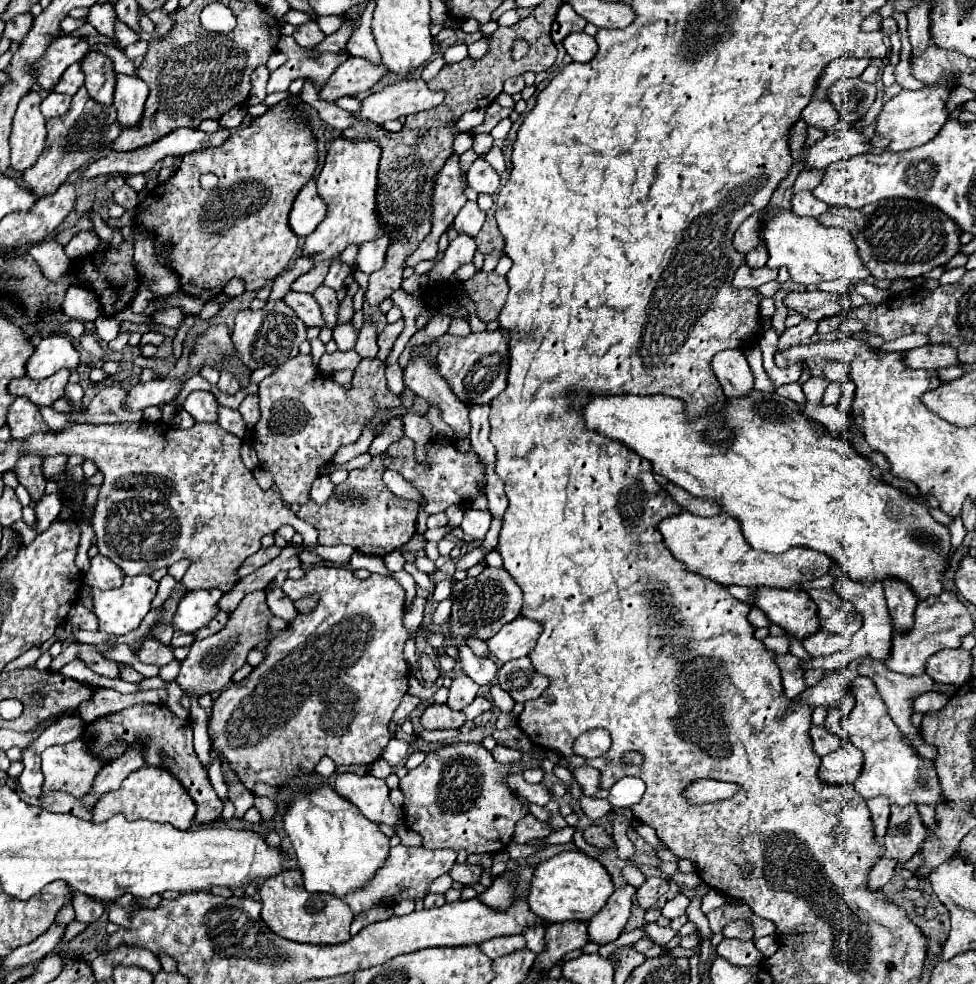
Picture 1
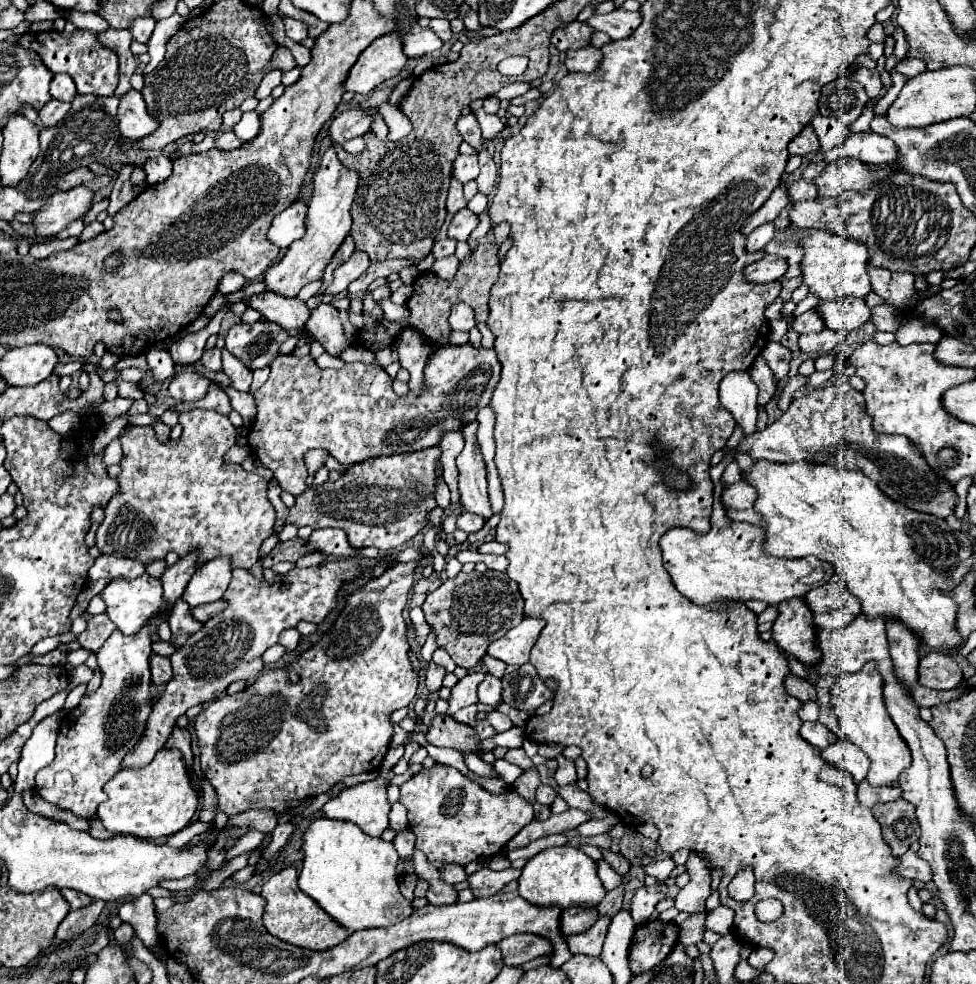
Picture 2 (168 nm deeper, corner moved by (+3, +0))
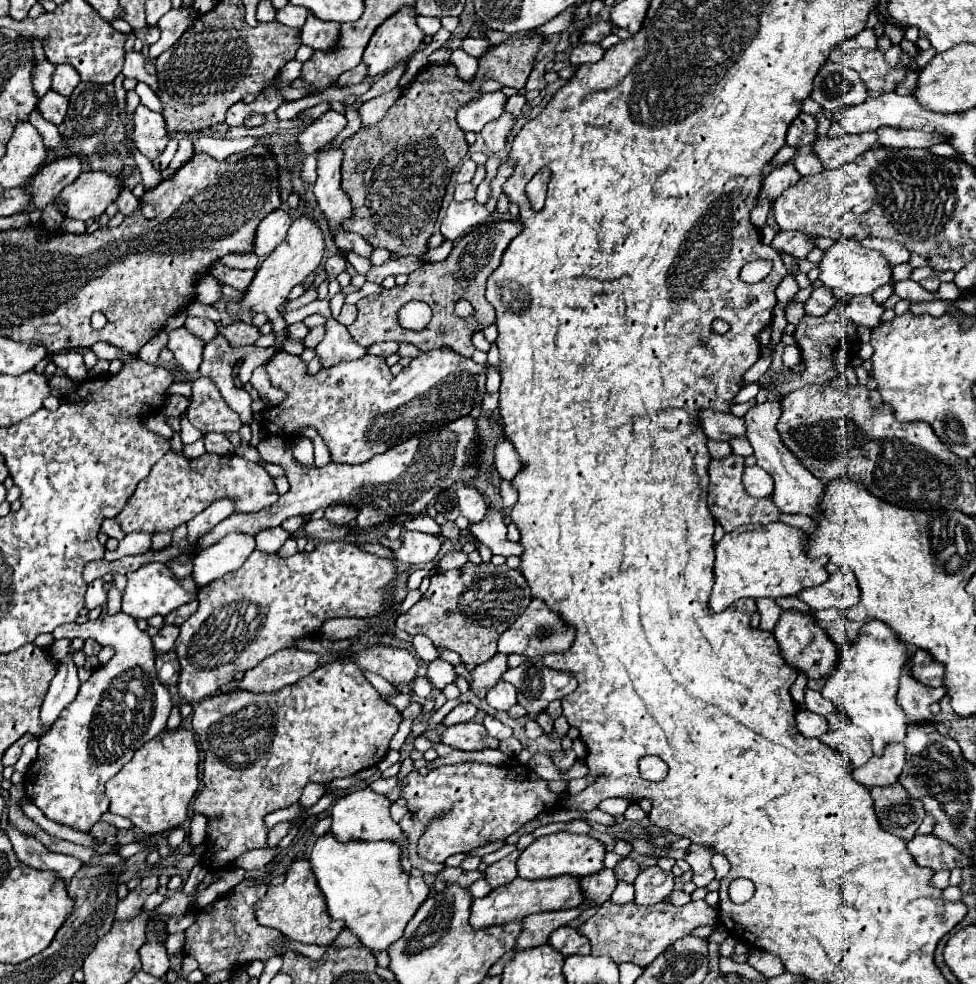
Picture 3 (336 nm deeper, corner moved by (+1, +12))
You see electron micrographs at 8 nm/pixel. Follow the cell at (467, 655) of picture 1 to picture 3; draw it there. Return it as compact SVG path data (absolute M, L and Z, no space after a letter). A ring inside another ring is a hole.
M499 682L487 692L485 700L495 710L509 710L513 704L517 704L517 690L507 682Z

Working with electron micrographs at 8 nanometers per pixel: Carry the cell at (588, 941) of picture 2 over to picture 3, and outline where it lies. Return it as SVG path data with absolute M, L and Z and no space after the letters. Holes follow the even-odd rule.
M563 926L555 930L549 938L549 944L557 948L563 956L573 956L573 954L591 954L591 944L585 936L579 936L579 932L571 926Z

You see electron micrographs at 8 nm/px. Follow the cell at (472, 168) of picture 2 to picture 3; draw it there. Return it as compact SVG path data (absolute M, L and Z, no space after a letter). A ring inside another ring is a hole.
M467 158L467 160L463 162L463 166L461 166L461 170L457 172L457 184L471 182L471 178L473 178L473 174L475 174L475 168L477 168L477 164L475 164L471 158Z

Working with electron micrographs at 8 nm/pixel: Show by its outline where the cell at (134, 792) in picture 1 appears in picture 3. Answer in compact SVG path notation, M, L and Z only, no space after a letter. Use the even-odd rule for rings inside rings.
M185 728L165 730L145 742L121 772L107 782L107 798L111 800L109 812L129 818L145 834L169 832L185 822L189 802L197 788L199 752L193 732Z

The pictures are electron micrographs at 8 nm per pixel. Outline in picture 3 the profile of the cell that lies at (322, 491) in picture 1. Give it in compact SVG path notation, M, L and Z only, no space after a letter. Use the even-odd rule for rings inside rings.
M313 438L313 444L315 444L315 466L325 466L325 464L329 464L331 460L329 460L329 450L327 450L327 446L325 446L325 442L323 442L323 438Z

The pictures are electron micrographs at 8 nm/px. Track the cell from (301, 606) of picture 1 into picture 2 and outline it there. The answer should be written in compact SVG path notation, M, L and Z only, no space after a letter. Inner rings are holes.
M333 558L315 568L293 568L287 574L277 574L277 578L269 582L253 578L247 570L233 570L231 584L223 594L229 602L227 610L207 620L205 626L171 656L173 678L167 682L161 698L153 704L145 734L141 736L141 742L125 754L121 770L135 770L149 764L157 750L165 746L175 720L191 706L215 700L235 680L255 678L263 670L261 654L277 644L279 632L285 628L295 628L299 620L319 624L333 610L337 590L343 580L357 578L359 572L359 564L351 558ZM283 580L291 584L289 590L281 590ZM191 668L195 668L195 674Z

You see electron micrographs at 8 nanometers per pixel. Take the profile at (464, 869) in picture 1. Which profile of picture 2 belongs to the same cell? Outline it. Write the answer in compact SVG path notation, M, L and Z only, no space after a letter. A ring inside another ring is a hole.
M481 868L481 870L473 872L467 878L467 882L469 882L469 888L475 894L475 898L493 896L505 884L509 884L511 880L517 880L519 874L521 874L519 868L507 868L507 870L501 870L501 872L495 872L495 870L489 870L489 868Z

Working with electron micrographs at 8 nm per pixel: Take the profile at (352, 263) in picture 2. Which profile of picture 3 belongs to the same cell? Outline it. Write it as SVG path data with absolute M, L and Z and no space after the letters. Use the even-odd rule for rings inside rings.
M335 254L335 256L331 256L331 258L327 258L325 260L325 272L329 274L329 276L337 276L339 272L343 272L347 268L347 260L345 260L345 256L343 254Z

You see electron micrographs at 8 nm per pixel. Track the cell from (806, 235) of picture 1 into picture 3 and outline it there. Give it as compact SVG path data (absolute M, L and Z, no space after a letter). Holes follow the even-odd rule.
M851 238L833 242L833 246L825 252L825 258L821 260L819 270L821 270L819 280L827 288L831 288L837 300L853 298L859 294L873 294L877 288L891 282L891 266L883 258L883 254L879 254L877 250L867 250L857 240L851 240Z

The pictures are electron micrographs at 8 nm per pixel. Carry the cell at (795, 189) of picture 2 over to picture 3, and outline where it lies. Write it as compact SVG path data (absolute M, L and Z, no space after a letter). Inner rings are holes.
M801 152L801 154L797 154L797 158L793 162L795 162L795 168L801 176L817 174L823 170L823 164L819 162L819 158L813 152Z

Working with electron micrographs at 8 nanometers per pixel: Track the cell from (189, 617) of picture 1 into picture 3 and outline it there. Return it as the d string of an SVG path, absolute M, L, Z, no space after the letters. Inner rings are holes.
M227 534L221 542L205 548L193 558L193 578L199 586L235 572L243 566L249 554L255 550L255 536L251 534Z

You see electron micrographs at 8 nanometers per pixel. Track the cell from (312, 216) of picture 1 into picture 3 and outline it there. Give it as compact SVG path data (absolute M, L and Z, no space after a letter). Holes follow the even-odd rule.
M275 210L267 214L267 218L259 222L255 232L255 242L253 242L255 254L257 256L271 254L277 248L277 244L287 236L289 226L291 226L291 216L287 212Z

